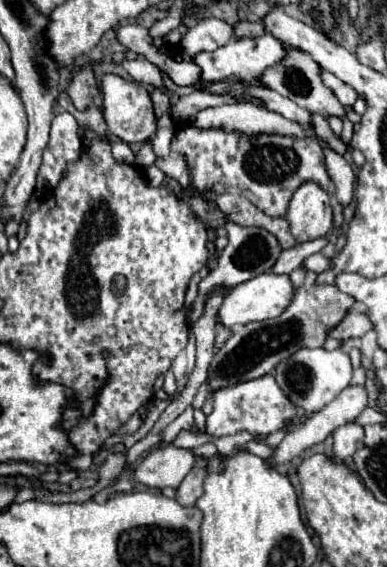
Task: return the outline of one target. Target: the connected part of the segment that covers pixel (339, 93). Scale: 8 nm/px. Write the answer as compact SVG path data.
M323 72L323 82L335 92L335 96L339 98L339 102L345 104L345 106L353 106L355 100L359 98L359 94L357 94L349 84L341 82L341 80L339 80L337 76L333 76L331 72Z

